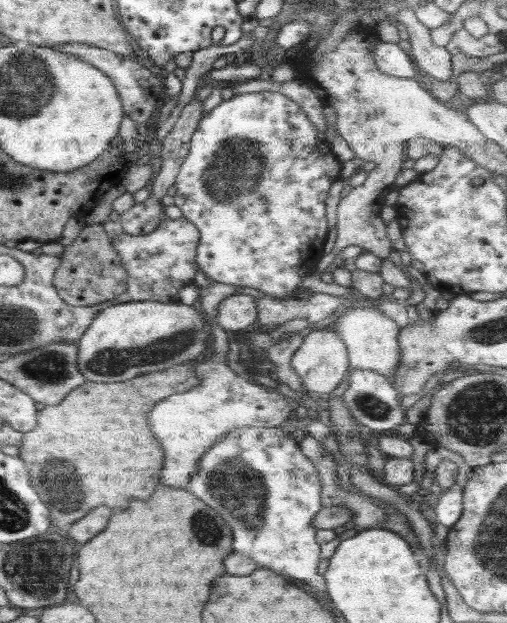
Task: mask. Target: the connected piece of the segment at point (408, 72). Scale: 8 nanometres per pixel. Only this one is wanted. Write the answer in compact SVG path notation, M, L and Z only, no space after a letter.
M380 40L371 52L377 68L384 74L396 78L419 77L416 62L409 52L405 52L397 43L385 43Z

